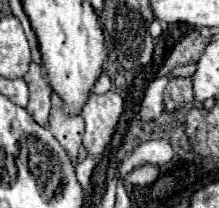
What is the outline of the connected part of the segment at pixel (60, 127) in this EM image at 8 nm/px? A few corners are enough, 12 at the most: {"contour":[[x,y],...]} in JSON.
{"contour":[[51,95],[47,129],[77,165],[83,129],[81,115],[65,115],[61,101]]}

